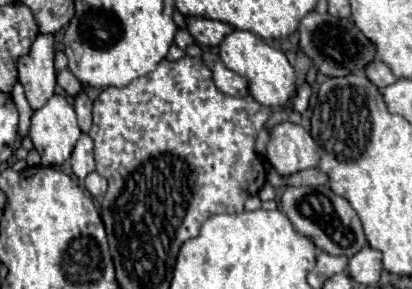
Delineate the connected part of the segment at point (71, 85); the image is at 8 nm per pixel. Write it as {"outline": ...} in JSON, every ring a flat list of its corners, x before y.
{"outline":[[62,70,62,72,58,72,58,84,66,90,66,94,68,96,72,96,72,98,76,98,76,96,80,96,82,94,82,84,72,76,72,72,70,70]]}

